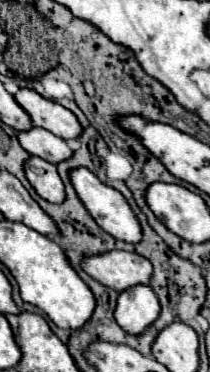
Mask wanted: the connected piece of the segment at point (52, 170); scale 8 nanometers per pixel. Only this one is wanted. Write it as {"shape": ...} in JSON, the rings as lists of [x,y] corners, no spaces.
{"shape":[[[30,157],[30,161],[26,161],[26,177],[42,199],[50,203],[62,203],[66,199],[64,183],[56,167],[48,161],[42,161],[40,157]]]}

